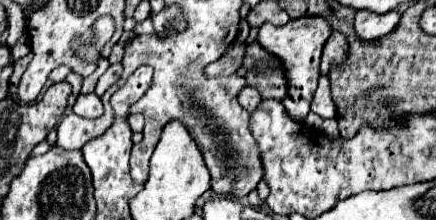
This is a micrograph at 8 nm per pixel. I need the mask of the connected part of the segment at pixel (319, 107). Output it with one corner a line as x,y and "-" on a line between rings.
321,74
319,76
319,86
311,104
311,110
319,114
321,118
335,118
335,104
331,98
331,88
329,88
329,76

